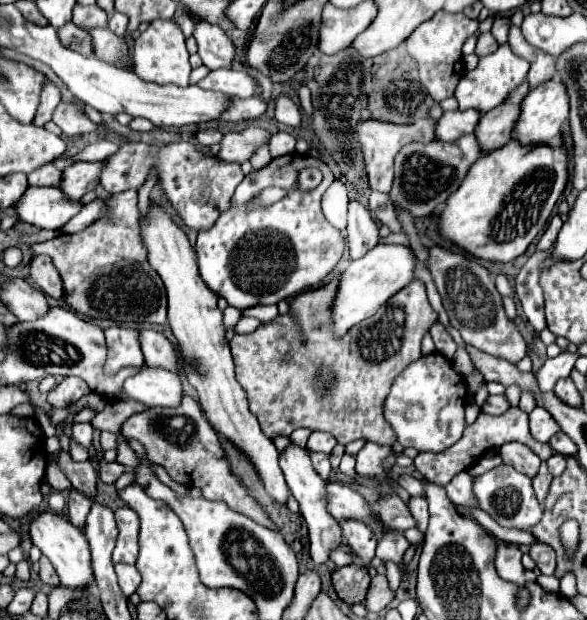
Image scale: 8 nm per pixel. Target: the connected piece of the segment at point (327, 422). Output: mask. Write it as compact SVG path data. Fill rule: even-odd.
M337 278L323 290L303 292L291 300L291 308L297 314L299 322L291 316L281 314L275 322L261 324L261 328L257 328L253 334L233 336L231 352L235 358L237 382L247 394L251 414L259 420L263 434L271 440L277 436L289 436L297 428L309 428L335 436L335 440L343 446L359 438L391 446L395 442L395 432L383 416L383 402L389 396L393 380L411 362L421 358L421 340L437 322L437 312L427 300L425 284L415 278L395 294L395 300L387 302L387 314L383 314L387 318L381 318L377 314L375 318L367 320L351 334L347 334L347 338L331 338L331 330L327 330L325 324L325 314L327 306L331 306L331 294L335 294L335 282Z

